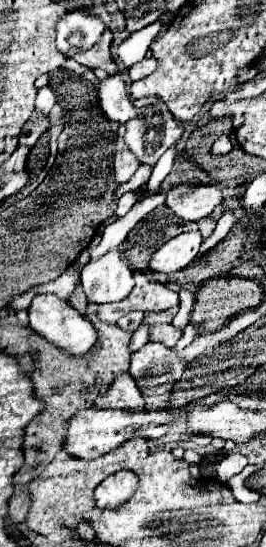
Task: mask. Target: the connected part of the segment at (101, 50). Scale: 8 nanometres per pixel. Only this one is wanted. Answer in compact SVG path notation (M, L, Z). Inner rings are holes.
M105 29L101 39L89 49L89 51L83 51L83 53L77 53L77 55L71 55L71 59L75 59L79 65L83 67L89 67L89 69L103 69L107 71L109 75L115 75L119 69L115 65L115 61L111 59L111 53L109 53L109 47L111 47L111 31Z

